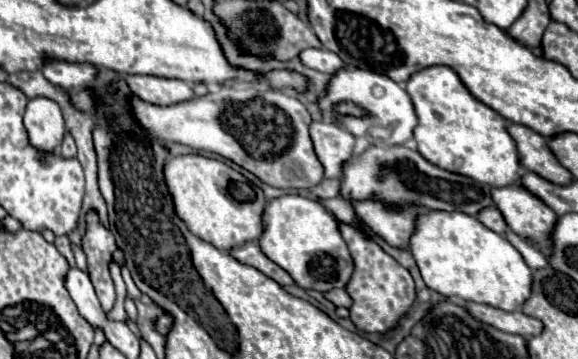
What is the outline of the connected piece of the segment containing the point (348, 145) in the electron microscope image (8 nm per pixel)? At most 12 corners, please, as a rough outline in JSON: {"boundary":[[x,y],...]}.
{"boundary":[[314,121],[310,137],[328,179],[340,179],[354,155],[354,135]]}

